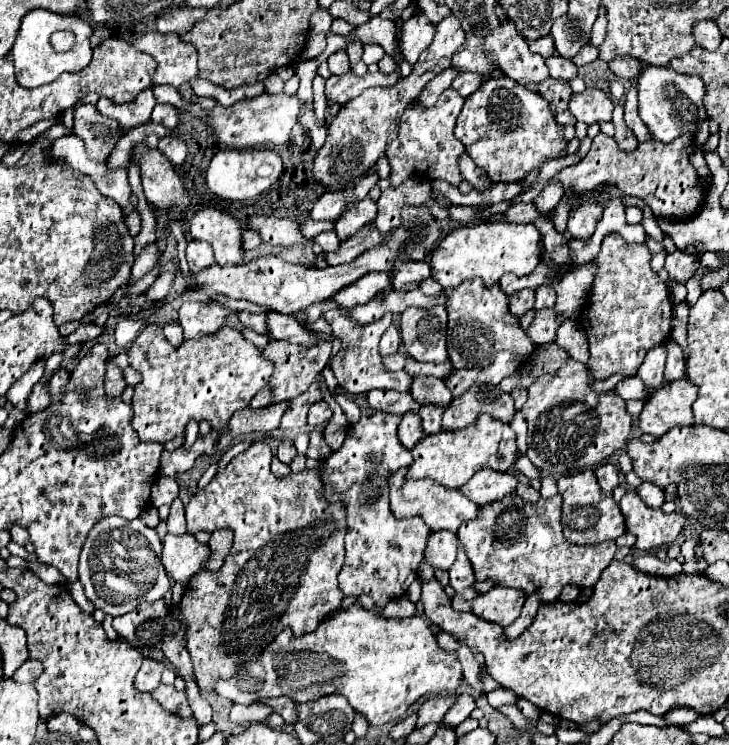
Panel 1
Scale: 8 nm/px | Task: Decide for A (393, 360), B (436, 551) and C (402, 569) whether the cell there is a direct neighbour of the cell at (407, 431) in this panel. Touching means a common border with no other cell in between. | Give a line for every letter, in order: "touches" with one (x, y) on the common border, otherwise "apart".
A: apart
B: apart
C: touches (399, 438)

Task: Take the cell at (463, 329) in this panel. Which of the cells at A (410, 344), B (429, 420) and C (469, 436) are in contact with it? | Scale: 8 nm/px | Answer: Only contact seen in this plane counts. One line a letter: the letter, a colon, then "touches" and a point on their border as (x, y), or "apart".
A: touches (446, 332)
B: apart
C: apart

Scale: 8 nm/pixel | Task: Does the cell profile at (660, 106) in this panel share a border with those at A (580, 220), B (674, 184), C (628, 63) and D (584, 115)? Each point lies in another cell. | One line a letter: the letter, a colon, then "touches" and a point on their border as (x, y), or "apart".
A: apart
B: touches (672, 140)
C: touches (639, 74)
D: apart

